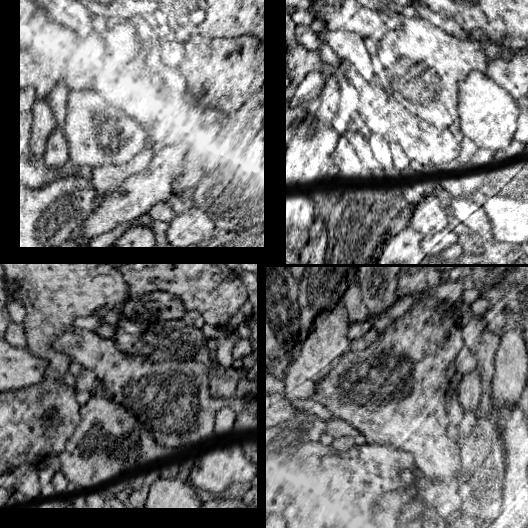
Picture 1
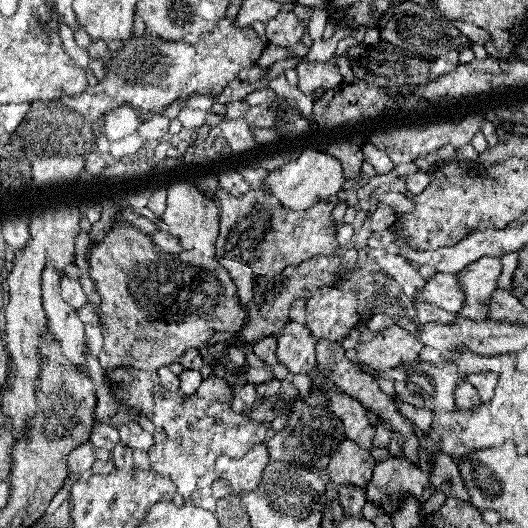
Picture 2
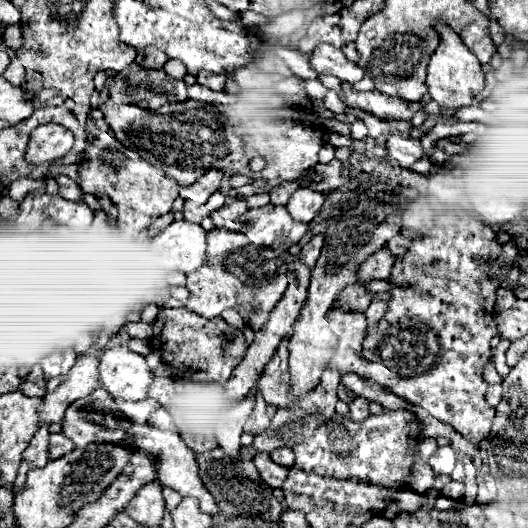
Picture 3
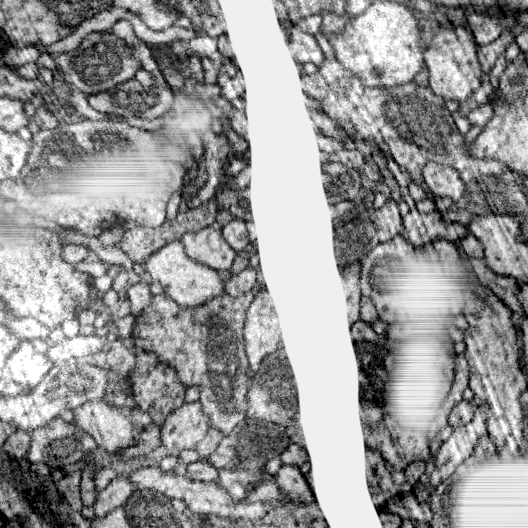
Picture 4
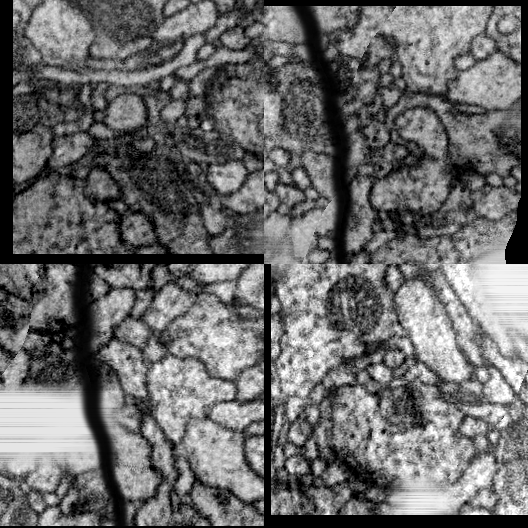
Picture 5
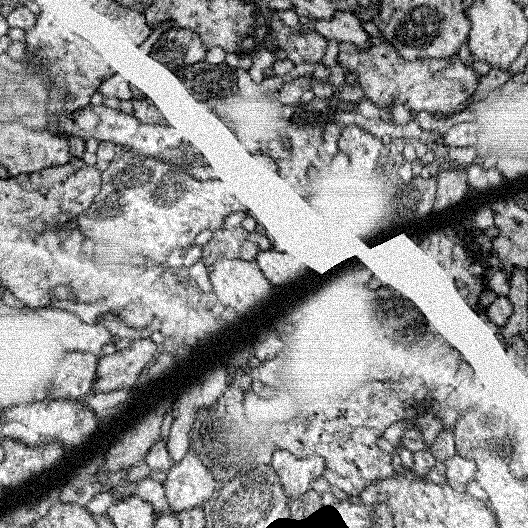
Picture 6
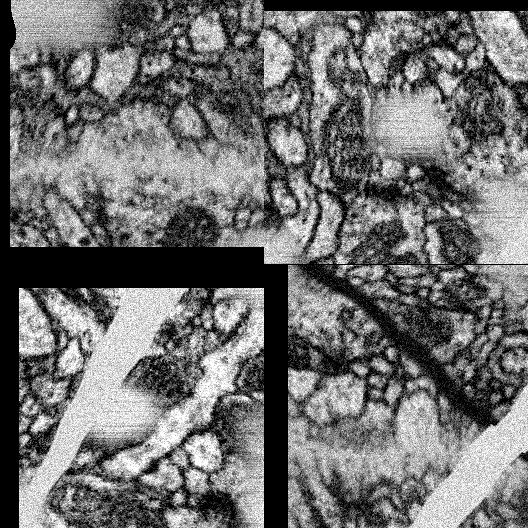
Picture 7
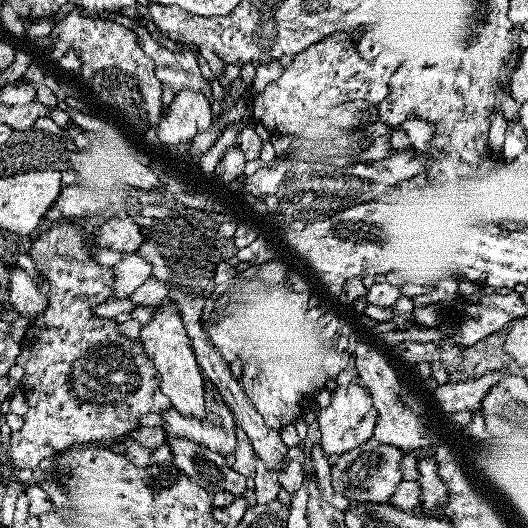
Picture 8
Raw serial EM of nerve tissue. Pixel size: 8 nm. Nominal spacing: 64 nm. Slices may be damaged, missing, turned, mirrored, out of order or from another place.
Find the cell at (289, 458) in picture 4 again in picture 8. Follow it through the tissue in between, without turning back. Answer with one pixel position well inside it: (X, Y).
(151, 438)

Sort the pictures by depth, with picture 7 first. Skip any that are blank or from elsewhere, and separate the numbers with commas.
7, 5, 3, 8, 1, 6, 2, 4

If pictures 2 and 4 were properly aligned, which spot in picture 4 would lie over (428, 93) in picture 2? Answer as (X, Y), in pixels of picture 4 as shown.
(82, 117)

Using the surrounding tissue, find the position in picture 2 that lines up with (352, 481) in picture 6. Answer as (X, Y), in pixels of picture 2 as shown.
(187, 485)

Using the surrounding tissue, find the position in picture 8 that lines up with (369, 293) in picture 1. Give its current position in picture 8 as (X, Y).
(134, 289)

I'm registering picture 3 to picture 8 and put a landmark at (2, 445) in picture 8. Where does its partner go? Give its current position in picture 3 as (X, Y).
(504, 421)

